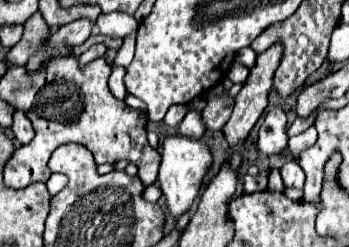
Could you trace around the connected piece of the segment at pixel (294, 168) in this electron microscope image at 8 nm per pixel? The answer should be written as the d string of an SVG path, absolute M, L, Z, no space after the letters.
M288 160L282 168L282 178L284 178L284 184L290 188L302 188L304 186L304 170L298 166L298 162L294 160Z

